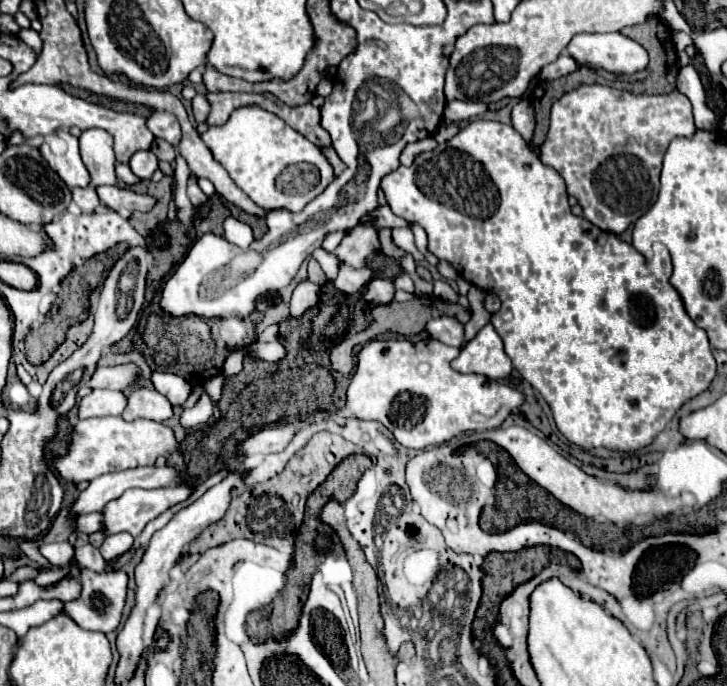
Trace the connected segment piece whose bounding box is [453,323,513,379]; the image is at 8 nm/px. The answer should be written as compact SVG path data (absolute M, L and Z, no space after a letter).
M487 323L477 337L453 361L453 369L461 373L479 373L489 379L505 379L511 373L511 359L505 355L503 341Z

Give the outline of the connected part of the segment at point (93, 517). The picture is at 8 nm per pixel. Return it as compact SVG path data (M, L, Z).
M89 513L89 515L79 515L77 517L77 529L81 533L95 533L95 531L105 531L105 523L103 523L103 515L101 513Z

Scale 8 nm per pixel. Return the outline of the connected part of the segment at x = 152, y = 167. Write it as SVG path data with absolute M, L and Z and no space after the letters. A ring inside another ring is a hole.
M139 151L131 159L131 169L141 179L151 179L151 175L157 171L157 157L151 151Z

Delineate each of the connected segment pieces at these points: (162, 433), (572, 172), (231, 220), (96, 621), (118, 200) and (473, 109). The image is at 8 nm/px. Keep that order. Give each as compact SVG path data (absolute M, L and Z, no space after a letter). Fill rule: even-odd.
M93 417L75 425L73 439L65 457L55 459L55 471L67 481L91 481L111 471L123 471L131 467L153 465L159 455L171 455L177 449L173 431L163 423L149 419L125 421L121 417Z
M581 85L553 103L551 127L539 149L539 159L565 179L567 193L579 201L585 219L603 231L621 235L655 203L659 191L661 161L671 139L679 135L689 137L693 131L695 123L691 101L679 91L665 95L635 95L631 91L605 85Z
M227 217L225 219L225 239L239 247L249 247L253 243L253 231L247 223L235 217Z
M81 567L81 595L73 601L65 603L65 613L83 629L98 631L108 634L117 631L127 599L127 573L125 571L113 571L113 573L93 573L85 567Z
M101 186L97 188L97 194L102 204L119 211L126 209L129 211L138 210L149 212L152 210L151 197L137 194L128 187Z
M449 101L447 107L445 107L445 119L459 123L459 121L465 121L465 119L481 115L487 109L489 109L489 105L479 103L479 101Z

